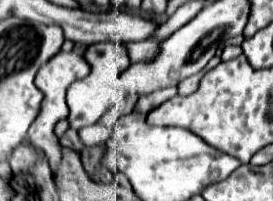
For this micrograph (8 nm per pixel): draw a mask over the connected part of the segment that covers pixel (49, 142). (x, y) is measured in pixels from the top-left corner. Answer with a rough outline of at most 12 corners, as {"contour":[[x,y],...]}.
{"contour":[[58,52],[36,74],[42,110],[30,142],[56,174],[62,148],[54,126],[68,118],[68,86],[90,74],[74,52]]}

